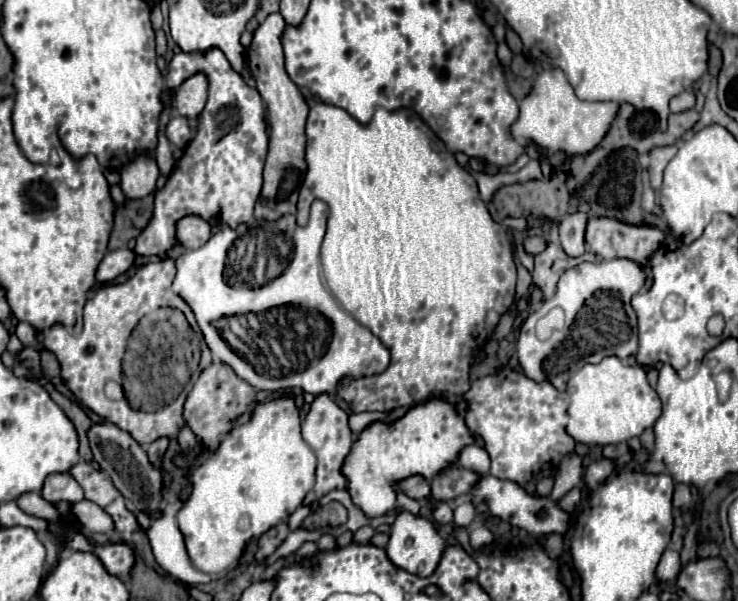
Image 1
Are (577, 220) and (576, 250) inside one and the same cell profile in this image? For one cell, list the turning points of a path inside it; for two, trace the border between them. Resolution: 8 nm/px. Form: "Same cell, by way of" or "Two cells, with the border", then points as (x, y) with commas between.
Same cell, by way of (579, 235)

